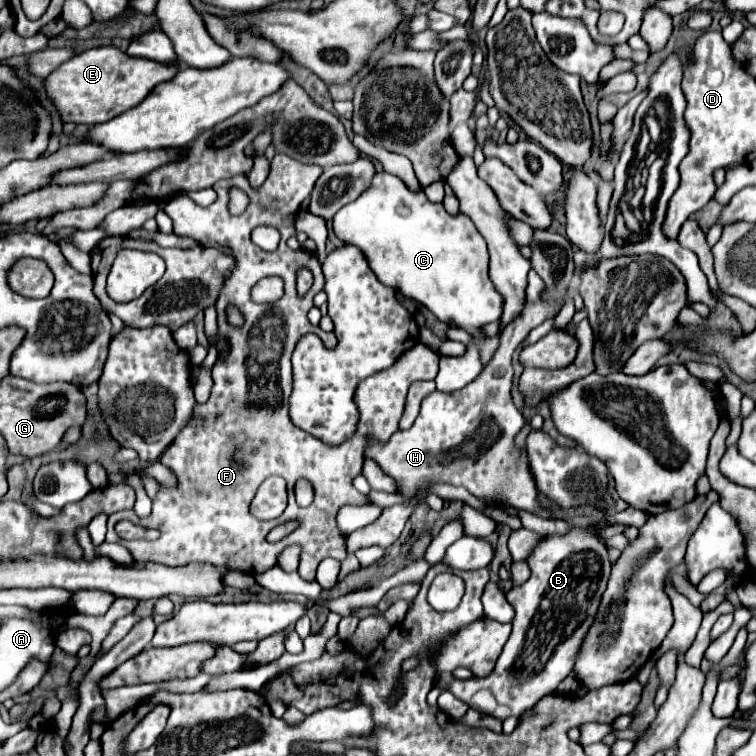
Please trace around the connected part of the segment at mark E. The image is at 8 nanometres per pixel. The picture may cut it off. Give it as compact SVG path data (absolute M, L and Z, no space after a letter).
M95 47L61 65L47 77L47 93L61 111L63 121L99 125L137 107L159 83L171 81L179 65L163 65L143 57L129 57L115 47Z

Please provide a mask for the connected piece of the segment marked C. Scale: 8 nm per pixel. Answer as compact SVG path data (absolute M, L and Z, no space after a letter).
M385 171L377 173L375 181L371 181L371 189L367 189L363 197L335 213L333 229L337 237L343 239L343 243L357 245L365 253L371 271L383 285L419 301L437 319L465 329L475 341L485 341L487 335L483 333L483 327L501 319L505 301L489 279L487 245L481 233L475 229L473 221L461 211L455 215L447 213L441 203L431 203L425 193L411 193L399 177Z

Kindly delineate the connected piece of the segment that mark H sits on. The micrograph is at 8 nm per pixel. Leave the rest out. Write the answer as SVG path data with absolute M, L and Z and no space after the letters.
M529 271L523 309L503 329L499 347L479 381L473 381L467 389L457 393L433 391L427 399L423 399L419 417L407 431L395 433L395 437L387 443L375 439L367 441L363 457L373 459L389 477L399 481L399 485L403 485L401 493L407 497L429 487L431 483L451 483L469 489L475 497L487 503L525 509L543 519L553 517L551 509L545 509L539 501L527 449L519 449L515 445L515 437L521 433L525 419L511 397L513 351L533 327L541 325L549 317L555 317L563 305L563 301L541 301L541 289L543 281L535 271Z

